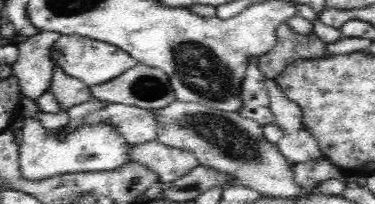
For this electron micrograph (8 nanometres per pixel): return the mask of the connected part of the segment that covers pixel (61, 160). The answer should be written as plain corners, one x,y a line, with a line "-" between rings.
27,115
23,116
19,143
16,158
19,161
22,177
34,181
52,178
54,175
74,172
102,172
102,170
120,168
122,164
128,162
129,152
134,147
129,146
125,138
107,122
83,123
62,140
52,136
38,119

